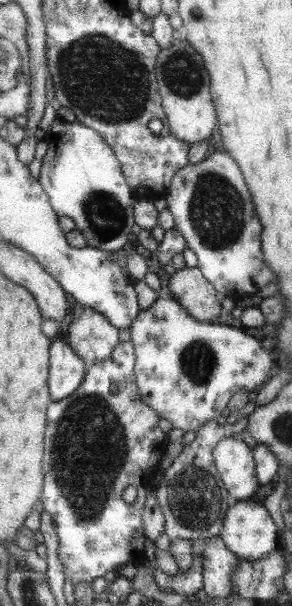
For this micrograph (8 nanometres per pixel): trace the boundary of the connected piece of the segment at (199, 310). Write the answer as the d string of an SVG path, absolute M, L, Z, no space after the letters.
M197 267L176 270L170 278L168 287L173 297L185 305L189 313L201 321L211 321L219 316L221 302L216 288Z

